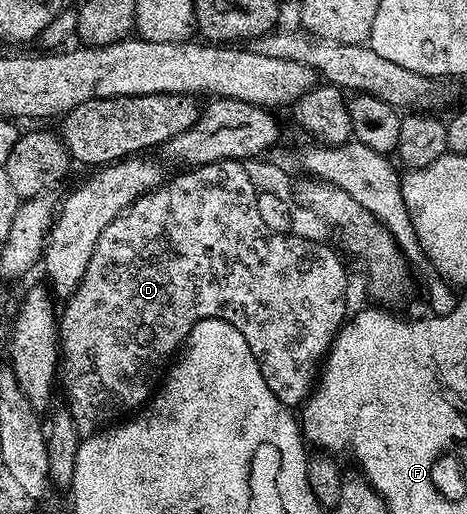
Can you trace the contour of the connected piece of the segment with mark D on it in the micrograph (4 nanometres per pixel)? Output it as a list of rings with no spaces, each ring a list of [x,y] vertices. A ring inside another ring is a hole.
[[[215,161],[209,165],[198,165],[185,168],[180,172],[182,174],[174,178],[173,181],[171,178],[167,183],[158,186],[156,189],[152,189],[146,195],[142,195],[134,204],[132,204],[132,206],[125,209],[124,212],[119,213],[114,221],[110,223],[110,227],[106,227],[106,231],[102,231],[102,235],[98,239],[98,247],[94,247],[94,255],[90,255],[90,263],[86,267],[86,275],[82,275],[78,287],[72,292],[71,297],[63,302],[62,312],[58,317],[58,353],[62,358],[62,383],[64,379],[64,389],[68,392],[66,408],[68,414],[72,416],[72,422],[76,424],[77,433],[81,435],[91,435],[97,432],[101,427],[107,426],[109,423],[115,422],[117,419],[131,414],[133,411],[139,410],[141,406],[153,396],[154,390],[157,388],[158,375],[156,379],[156,371],[162,368],[164,363],[166,365],[173,354],[181,348],[181,345],[185,338],[188,337],[188,332],[191,328],[199,326],[201,323],[208,323],[211,321],[216,323],[234,323],[234,327],[238,327],[238,331],[242,331],[242,335],[246,335],[246,343],[250,347],[250,351],[254,351],[254,359],[258,359],[258,367],[266,379],[266,387],[270,387],[270,391],[274,391],[274,395],[281,403],[289,407],[300,407],[308,400],[308,395],[312,392],[314,382],[318,377],[318,366],[323,362],[329,347],[332,346],[332,340],[336,338],[336,334],[340,331],[340,326],[344,324],[350,313],[350,308],[348,309],[348,273],[344,270],[345,258],[341,256],[335,248],[332,250],[330,246],[323,245],[320,241],[311,241],[308,237],[294,237],[295,235],[289,235],[287,233],[275,234],[274,231],[270,231],[270,228],[262,223],[261,216],[258,215],[258,207],[256,206],[256,196],[258,192],[255,185],[250,183],[250,177],[246,173],[244,164],[244,161]]]

